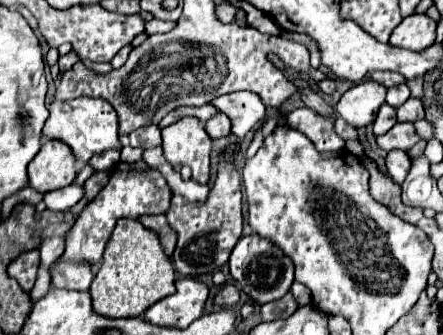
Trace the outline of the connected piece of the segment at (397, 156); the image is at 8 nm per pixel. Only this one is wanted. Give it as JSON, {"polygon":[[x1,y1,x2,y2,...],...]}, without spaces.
{"polygon":[[391,149,385,157,385,165,387,165,387,173,397,181,397,183,403,183,405,175,409,173,409,167,411,167,411,161,409,161,409,155,401,149]]}

